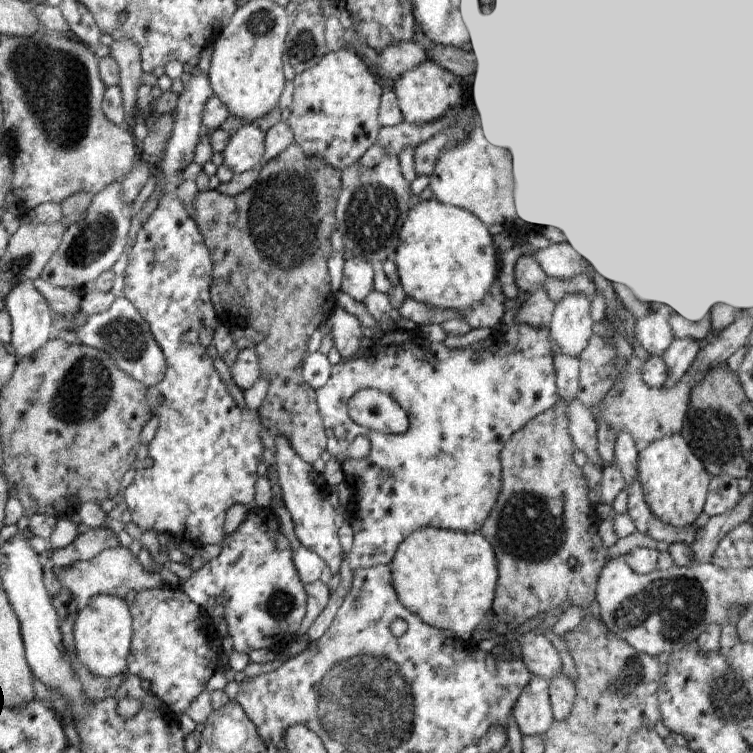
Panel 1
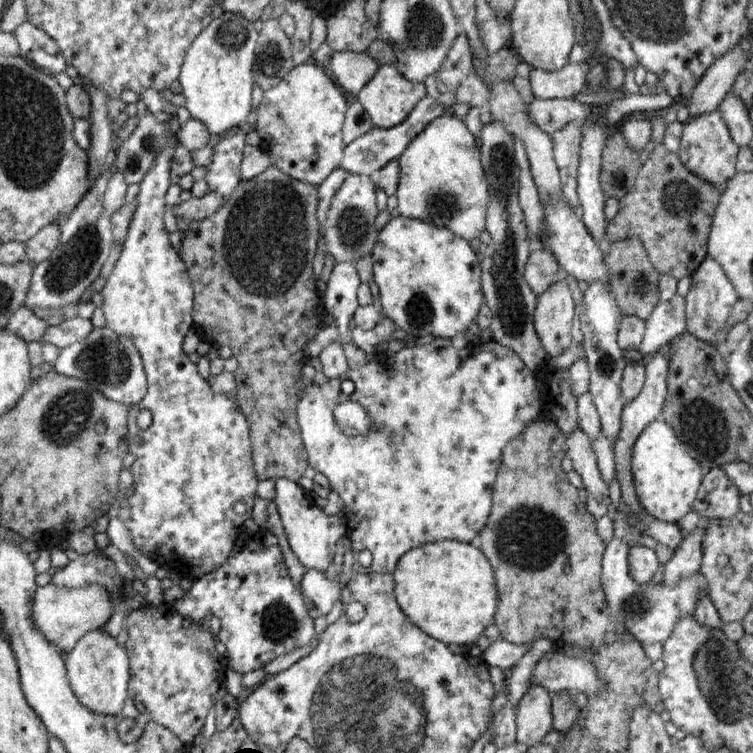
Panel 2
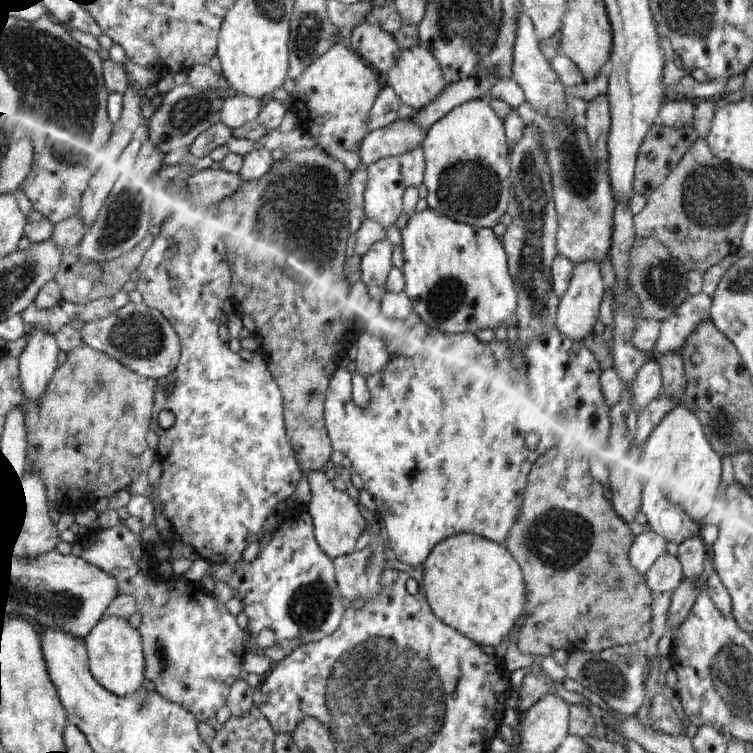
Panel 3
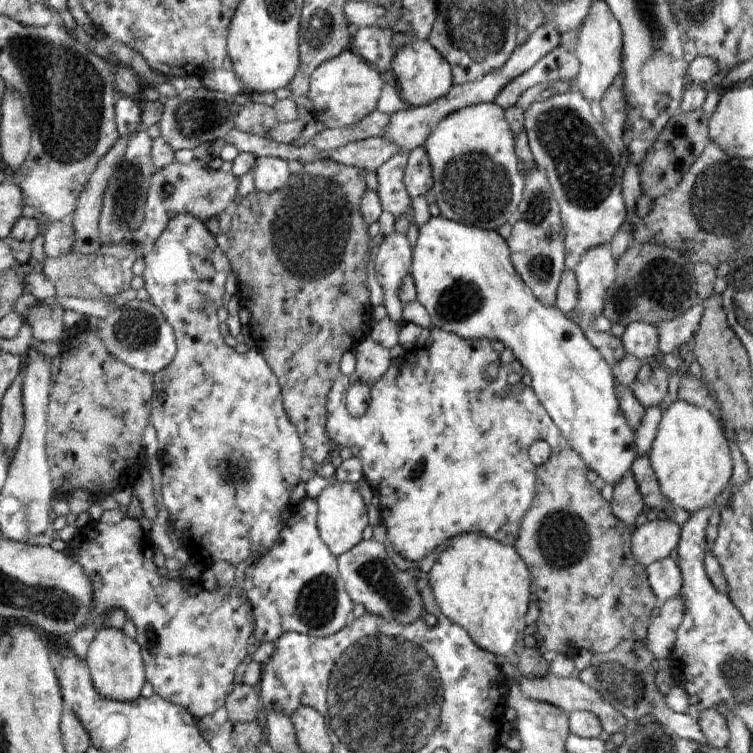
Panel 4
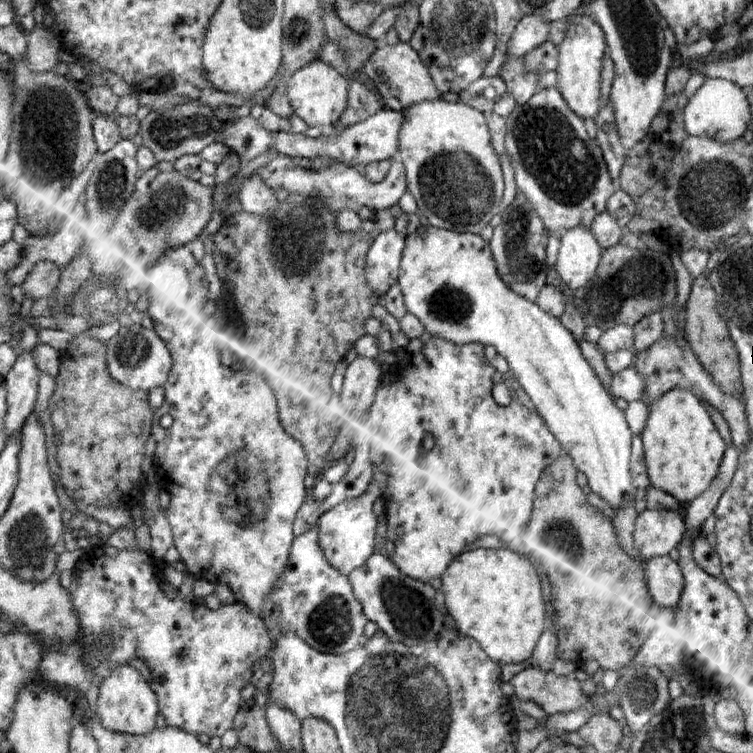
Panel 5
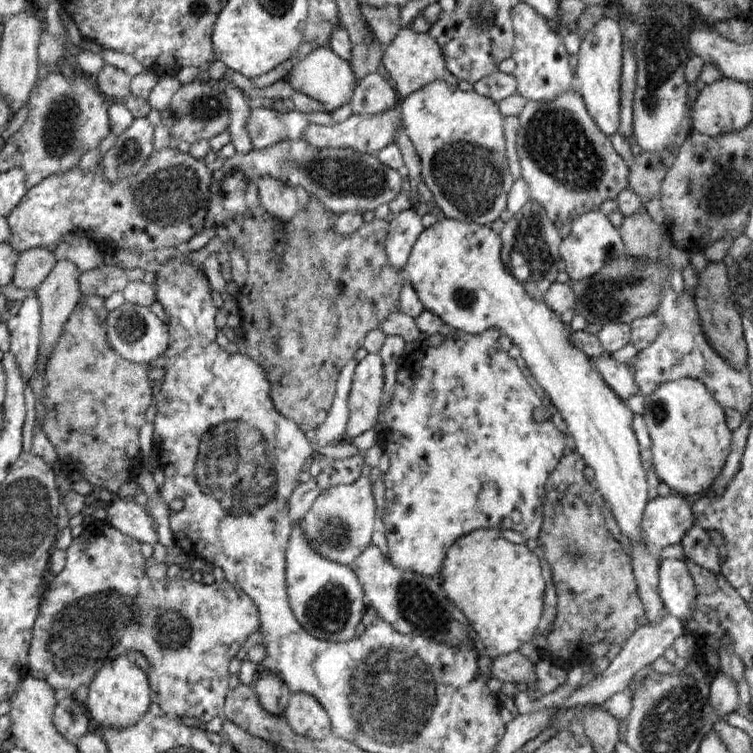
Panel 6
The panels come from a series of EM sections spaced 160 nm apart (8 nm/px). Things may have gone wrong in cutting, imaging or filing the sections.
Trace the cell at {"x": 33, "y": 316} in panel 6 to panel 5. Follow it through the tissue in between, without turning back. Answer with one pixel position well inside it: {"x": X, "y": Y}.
{"x": 22, "y": 384}

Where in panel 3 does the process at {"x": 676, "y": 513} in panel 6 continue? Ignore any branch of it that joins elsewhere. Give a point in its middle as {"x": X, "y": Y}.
{"x": 648, "y": 547}

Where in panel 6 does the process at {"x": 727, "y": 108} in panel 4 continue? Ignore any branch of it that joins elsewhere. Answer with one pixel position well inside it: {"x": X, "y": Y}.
{"x": 727, "y": 106}

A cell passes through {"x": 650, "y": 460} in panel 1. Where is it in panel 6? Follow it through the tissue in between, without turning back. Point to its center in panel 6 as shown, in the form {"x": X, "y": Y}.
{"x": 690, "y": 440}

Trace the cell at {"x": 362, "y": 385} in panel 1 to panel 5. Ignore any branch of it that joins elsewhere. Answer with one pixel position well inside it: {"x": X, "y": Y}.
{"x": 482, "y": 474}

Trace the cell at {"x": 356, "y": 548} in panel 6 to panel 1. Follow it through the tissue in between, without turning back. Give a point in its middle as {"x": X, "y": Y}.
{"x": 304, "y": 492}

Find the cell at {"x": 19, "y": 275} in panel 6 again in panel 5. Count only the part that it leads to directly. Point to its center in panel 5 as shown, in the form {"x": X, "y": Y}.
{"x": 44, "y": 279}

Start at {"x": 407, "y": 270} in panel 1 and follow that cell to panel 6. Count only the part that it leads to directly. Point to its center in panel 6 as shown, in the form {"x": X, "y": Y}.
{"x": 457, "y": 269}

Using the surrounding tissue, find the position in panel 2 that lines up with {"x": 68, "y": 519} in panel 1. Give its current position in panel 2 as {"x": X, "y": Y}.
{"x": 55, "y": 548}

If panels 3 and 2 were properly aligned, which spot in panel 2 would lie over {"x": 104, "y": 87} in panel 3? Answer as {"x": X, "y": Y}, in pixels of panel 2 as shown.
{"x": 74, "y": 118}

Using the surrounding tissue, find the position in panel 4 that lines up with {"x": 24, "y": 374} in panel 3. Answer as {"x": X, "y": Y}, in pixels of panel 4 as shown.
{"x": 19, "y": 371}

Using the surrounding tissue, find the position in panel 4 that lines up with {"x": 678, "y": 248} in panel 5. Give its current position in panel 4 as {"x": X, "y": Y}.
{"x": 697, "y": 251}

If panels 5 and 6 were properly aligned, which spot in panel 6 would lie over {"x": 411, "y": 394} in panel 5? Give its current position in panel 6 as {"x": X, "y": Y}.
{"x": 415, "y": 386}

